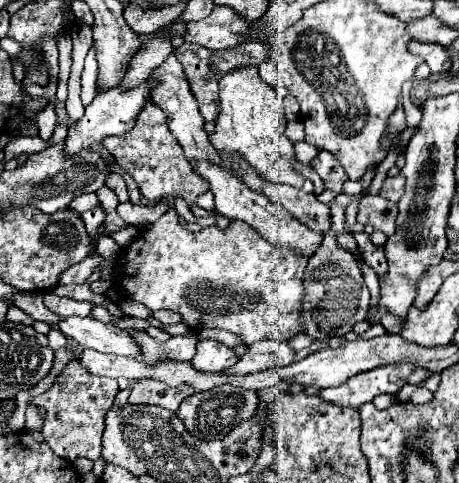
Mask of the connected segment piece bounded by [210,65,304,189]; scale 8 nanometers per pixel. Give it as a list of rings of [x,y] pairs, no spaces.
[[[250,65],[232,69],[220,79],[220,115],[214,135],[210,135],[210,143],[224,155],[238,151],[268,181],[288,183],[300,189],[304,177],[298,175],[288,163],[294,157],[294,147],[292,141],[284,135],[284,129],[286,115],[282,101],[278,99],[274,87],[260,79],[258,67]]]

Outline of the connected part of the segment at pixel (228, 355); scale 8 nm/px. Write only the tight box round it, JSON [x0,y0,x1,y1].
[192,339,238,371]

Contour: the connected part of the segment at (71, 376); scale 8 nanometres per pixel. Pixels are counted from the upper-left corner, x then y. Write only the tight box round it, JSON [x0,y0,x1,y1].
[32,361,118,461]

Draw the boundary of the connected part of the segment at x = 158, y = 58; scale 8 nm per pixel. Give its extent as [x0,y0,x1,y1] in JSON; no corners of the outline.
[118,37,174,91]

